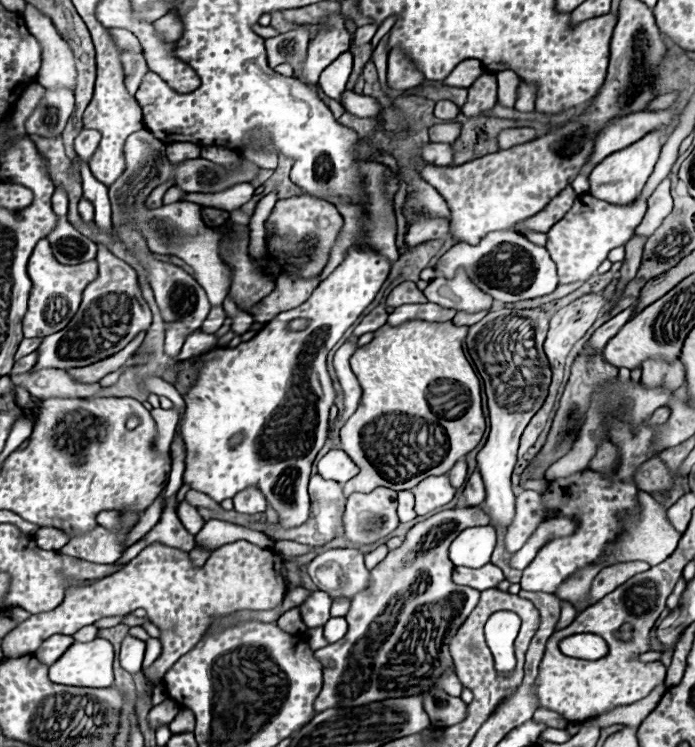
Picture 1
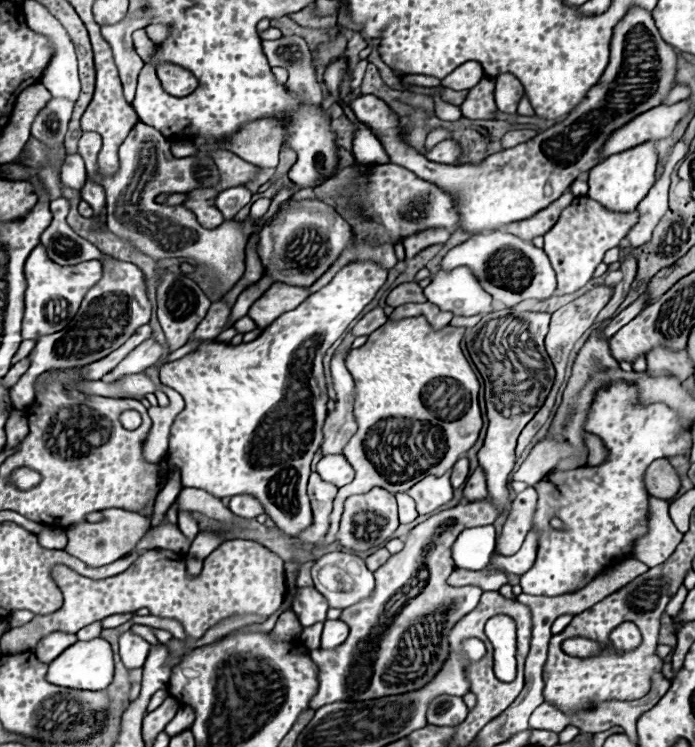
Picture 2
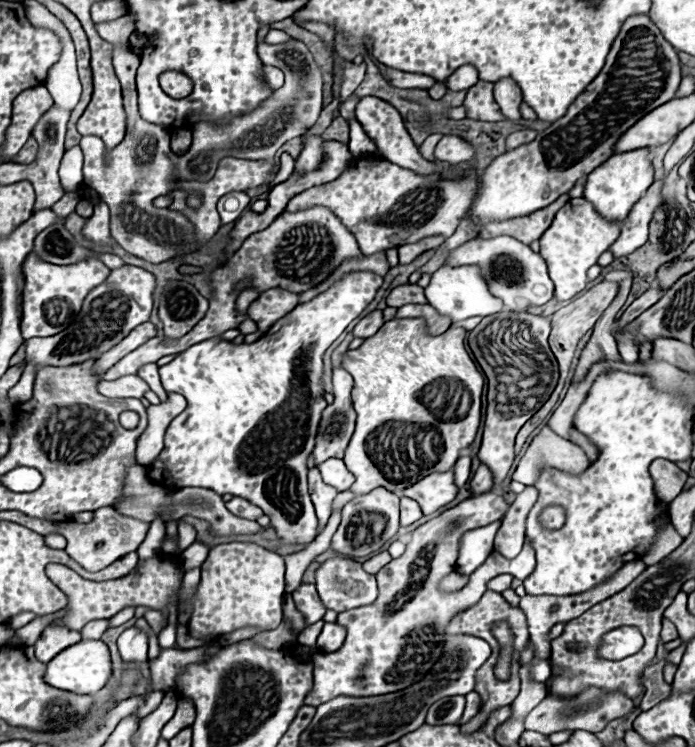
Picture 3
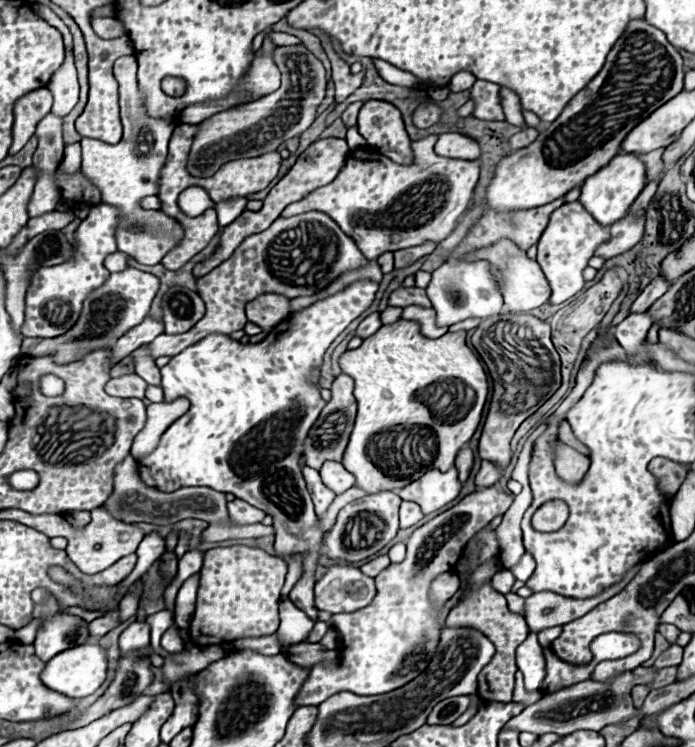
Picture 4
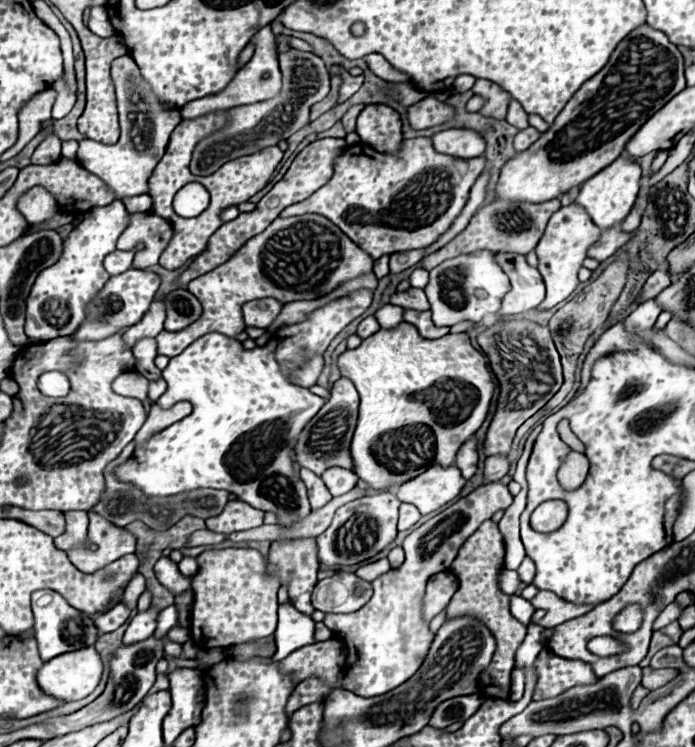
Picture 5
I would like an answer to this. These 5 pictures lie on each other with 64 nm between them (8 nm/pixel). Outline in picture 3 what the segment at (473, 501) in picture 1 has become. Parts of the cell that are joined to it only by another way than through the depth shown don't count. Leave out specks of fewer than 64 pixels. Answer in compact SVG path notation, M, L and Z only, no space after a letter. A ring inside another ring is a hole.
M480 464L480 468L476 470L470 486L472 486L472 494L484 494L484 492L488 492L494 486L494 476L490 474L490 468L484 466L484 464Z

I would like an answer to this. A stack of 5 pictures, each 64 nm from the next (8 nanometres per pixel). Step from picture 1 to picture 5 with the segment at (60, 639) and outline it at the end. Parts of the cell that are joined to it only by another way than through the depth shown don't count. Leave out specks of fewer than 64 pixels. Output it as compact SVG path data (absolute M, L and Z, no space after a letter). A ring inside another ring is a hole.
M38 590L32 598L32 612L34 612L34 636L38 640L38 650L40 658L48 662L50 658L56 658L66 652L82 650L86 646L94 646L98 640L98 628L94 626L94 620L88 618L84 612L72 608L66 598L52 590Z

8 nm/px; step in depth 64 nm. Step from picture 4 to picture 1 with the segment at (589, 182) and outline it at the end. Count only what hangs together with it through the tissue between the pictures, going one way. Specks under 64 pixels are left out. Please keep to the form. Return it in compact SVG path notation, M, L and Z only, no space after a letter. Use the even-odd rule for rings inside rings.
M652 132L640 142L634 142L634 146L628 146L626 150L618 150L618 154L610 154L610 158L604 158L590 174L590 194L598 200L606 200L620 206L636 202L658 162L664 138L666 138L664 132Z

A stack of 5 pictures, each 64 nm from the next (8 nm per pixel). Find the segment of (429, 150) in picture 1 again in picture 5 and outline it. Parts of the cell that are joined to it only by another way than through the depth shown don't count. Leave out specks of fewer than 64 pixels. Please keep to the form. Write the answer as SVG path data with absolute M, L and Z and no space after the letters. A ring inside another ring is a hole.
M442 130L432 136L432 144L436 152L458 156L458 158L476 158L482 156L486 150L486 142L482 142L480 134L472 130Z

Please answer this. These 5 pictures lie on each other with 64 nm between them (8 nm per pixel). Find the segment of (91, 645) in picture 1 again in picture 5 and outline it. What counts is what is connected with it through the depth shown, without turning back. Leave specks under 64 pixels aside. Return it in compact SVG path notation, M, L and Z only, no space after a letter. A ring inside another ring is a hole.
M94 648L76 650L72 654L60 654L36 674L36 682L44 694L62 702L74 702L86 698L100 682L102 660Z

